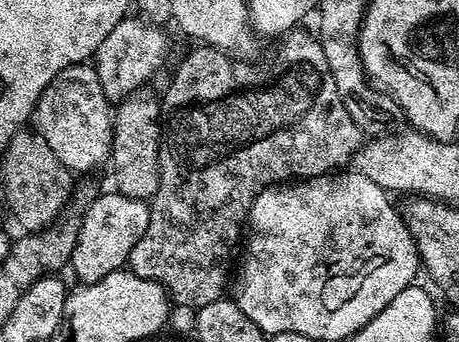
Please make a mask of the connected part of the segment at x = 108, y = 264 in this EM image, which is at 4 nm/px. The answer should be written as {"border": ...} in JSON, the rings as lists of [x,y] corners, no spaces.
{"border":[[[117,191],[110,192],[100,192],[98,199],[83,213],[79,223],[77,247],[73,247],[69,269],[83,283],[100,281],[105,279],[105,275],[124,268],[129,251],[137,247],[137,239],[141,239],[141,235],[145,235],[145,227],[149,227],[151,207],[148,202],[129,199]]]}

